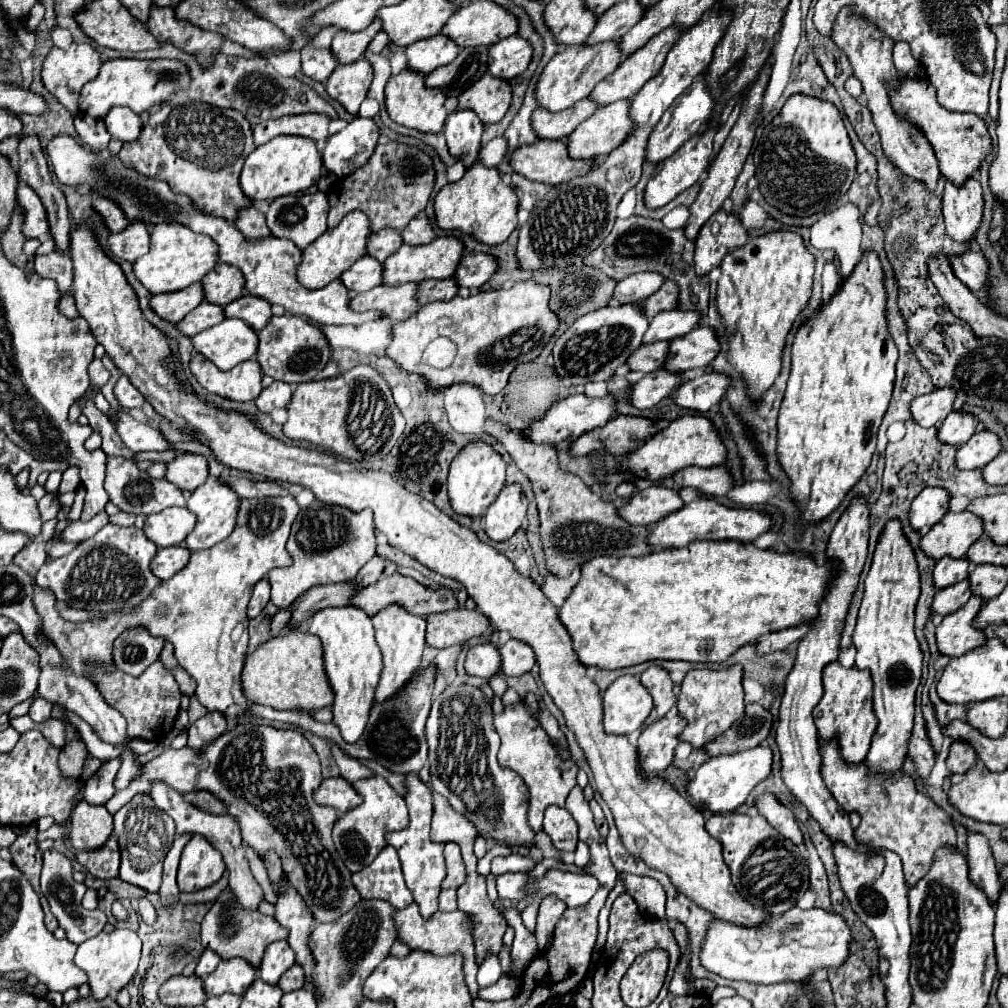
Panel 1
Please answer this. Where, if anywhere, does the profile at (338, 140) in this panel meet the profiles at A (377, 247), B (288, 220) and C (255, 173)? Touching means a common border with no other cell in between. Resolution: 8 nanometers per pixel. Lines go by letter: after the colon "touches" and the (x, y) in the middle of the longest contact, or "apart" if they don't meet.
A: apart
B: apart
C: touches (322, 160)

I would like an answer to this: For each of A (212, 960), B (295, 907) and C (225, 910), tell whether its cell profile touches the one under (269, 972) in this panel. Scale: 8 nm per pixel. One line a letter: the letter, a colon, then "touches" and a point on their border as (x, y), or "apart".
A: apart
B: touches (292, 950)
C: touches (266, 948)

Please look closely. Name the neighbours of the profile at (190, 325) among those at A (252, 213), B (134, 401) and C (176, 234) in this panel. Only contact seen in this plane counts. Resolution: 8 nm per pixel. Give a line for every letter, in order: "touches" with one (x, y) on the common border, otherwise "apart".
A: apart
B: apart
C: apart

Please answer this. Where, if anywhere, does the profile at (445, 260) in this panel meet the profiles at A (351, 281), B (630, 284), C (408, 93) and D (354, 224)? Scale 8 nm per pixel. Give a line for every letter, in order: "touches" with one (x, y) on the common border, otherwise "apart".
A: touches (382, 273)
B: apart
C: apart
D: apart

